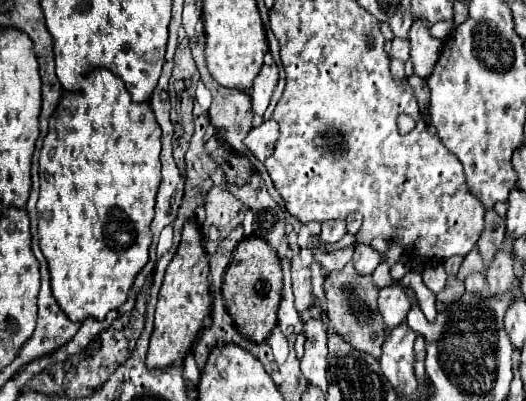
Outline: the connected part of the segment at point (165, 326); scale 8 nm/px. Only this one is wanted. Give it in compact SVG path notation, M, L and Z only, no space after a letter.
M185 222L183 238L179 250L171 264L167 266L165 280L159 292L159 302L155 310L155 328L149 342L149 352L145 364L153 370L163 370L173 364L181 364L195 346L199 332L203 328L205 318L211 312L211 296L209 296L209 260L201 242L201 230L195 222Z

